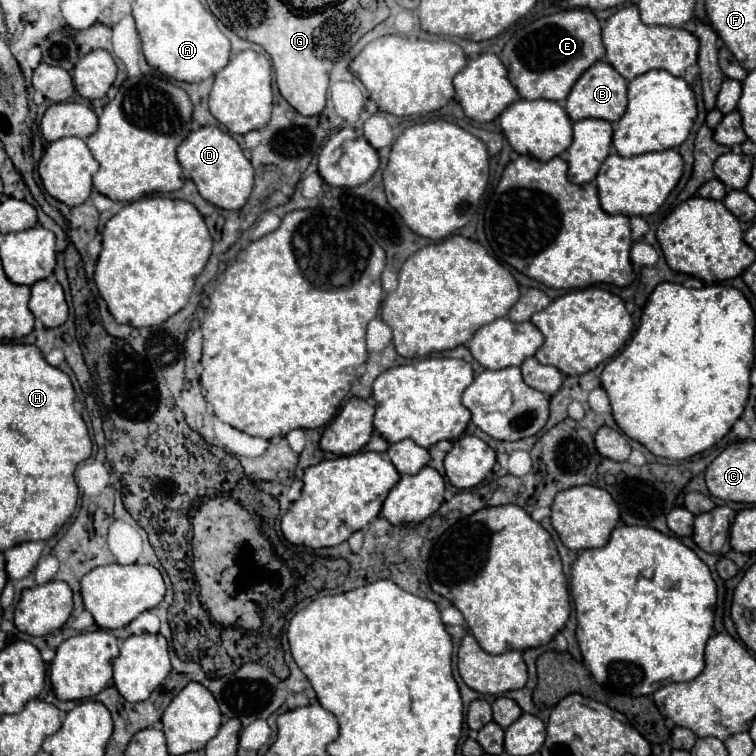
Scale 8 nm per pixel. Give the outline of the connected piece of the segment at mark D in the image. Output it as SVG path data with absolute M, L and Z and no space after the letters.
M203 126L195 132L191 132L183 144L177 148L177 160L183 166L185 172L189 172L189 178L197 184L199 194L225 210L239 210L247 202L251 190L253 190L253 176L255 170L251 162L245 158L241 146L237 144L231 134L223 132L217 126Z

